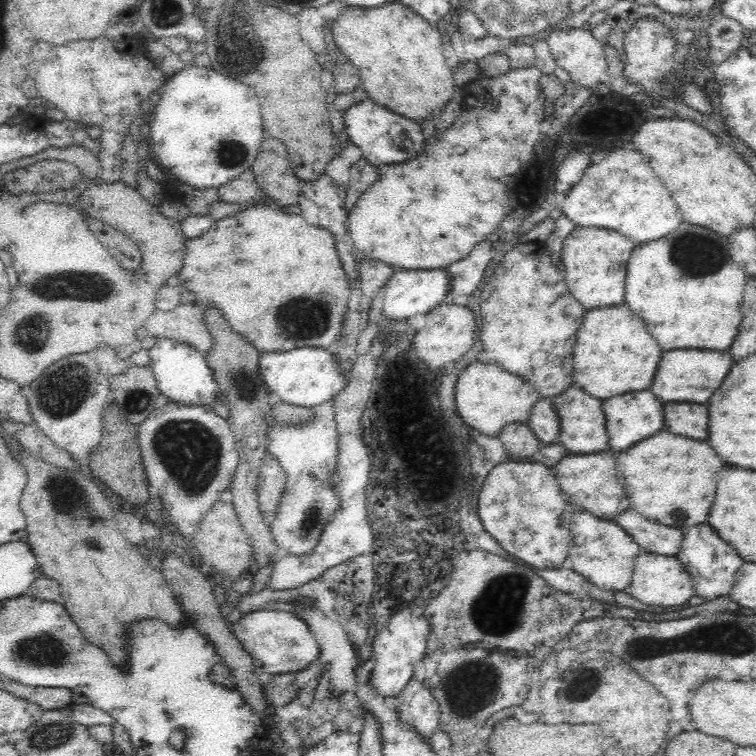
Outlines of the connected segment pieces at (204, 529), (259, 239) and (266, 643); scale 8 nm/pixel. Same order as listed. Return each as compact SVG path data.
M219 500L207 512L194 540L192 552L198 563L212 564L227 576L244 577L252 572L253 550L250 550L250 539L240 524L233 503Z
M258 201L253 205L247 204L247 207L241 213L218 220L202 236L187 239L183 267L178 277L185 287L192 292L203 311L208 306L215 306L226 317L232 331L237 335L241 335L246 341L250 341L261 355L270 352L289 352L304 346L322 346L324 349L329 349L334 340L342 335L351 284L343 269L335 236L327 228L308 223L298 210L279 210L275 205L267 205L262 201Z
M280 609L252 611L231 624L231 628L235 638L253 658L255 673L258 675L303 671L314 663L318 656L318 643L309 632L306 621L292 611Z

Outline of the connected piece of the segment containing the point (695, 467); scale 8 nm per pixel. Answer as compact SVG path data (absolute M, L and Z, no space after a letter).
M658 432L656 436L638 442L636 446L620 452L616 456L616 468L618 468L618 480L624 488L630 506L646 516L652 522L660 522L664 526L672 526L686 534L690 526L704 524L708 518L708 512L714 502L716 494L716 470L722 468L722 460L716 456L712 446L708 442L696 442L682 436L674 436L672 432Z

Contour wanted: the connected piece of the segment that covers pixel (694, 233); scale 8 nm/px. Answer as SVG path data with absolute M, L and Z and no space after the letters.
M680 224L672 234L638 246L627 268L625 304L644 318L662 350L730 348L743 320L740 300L748 276L730 258L727 238L708 228Z

